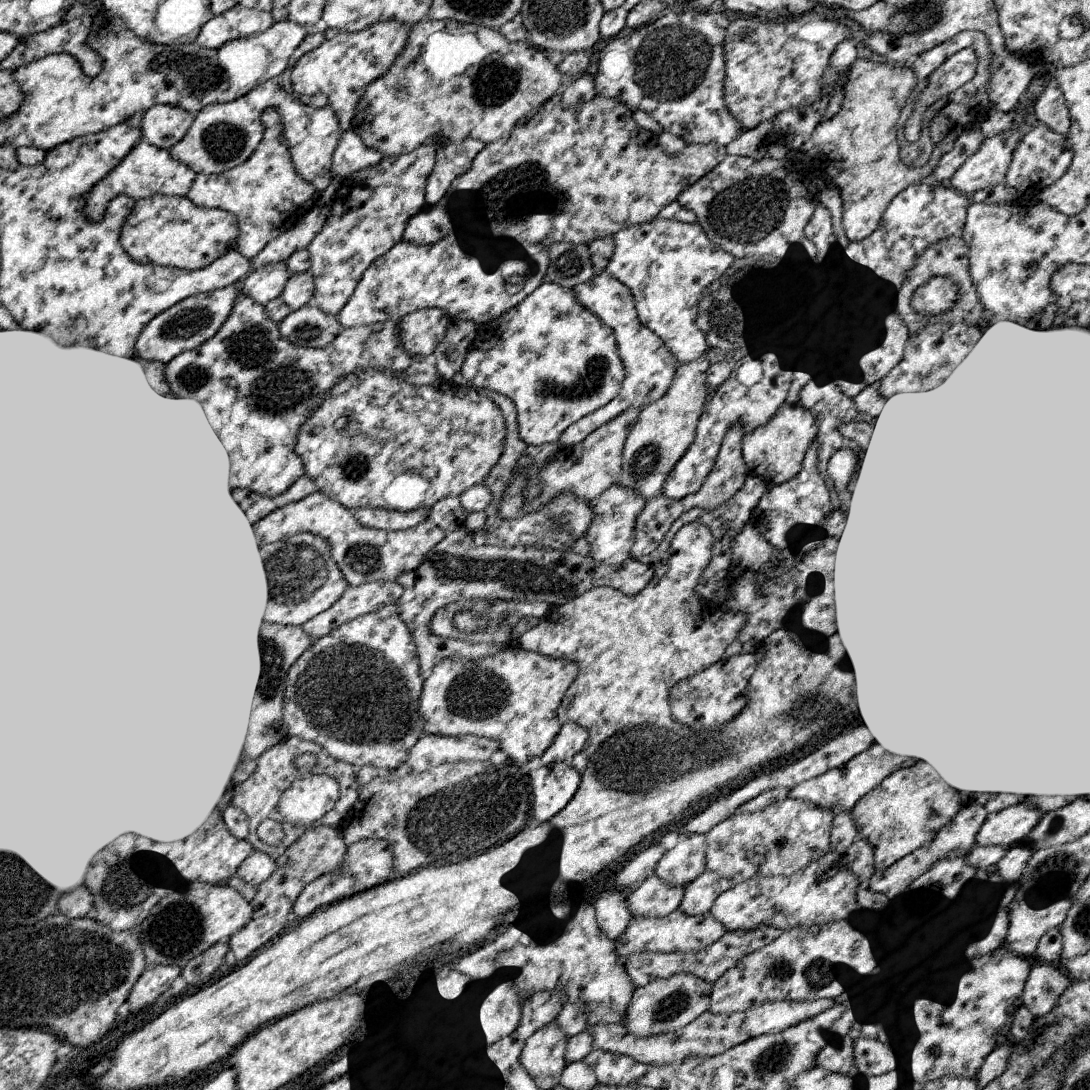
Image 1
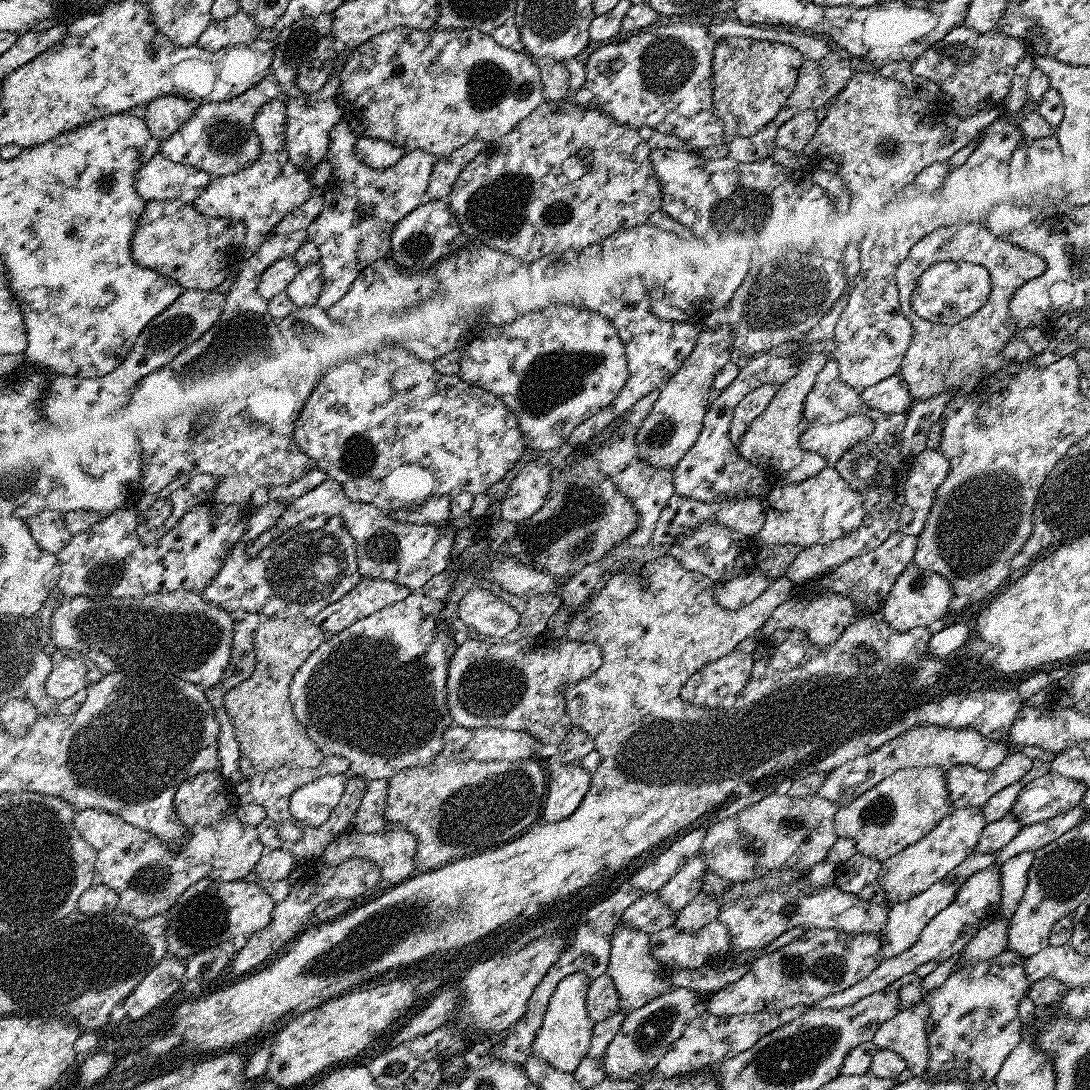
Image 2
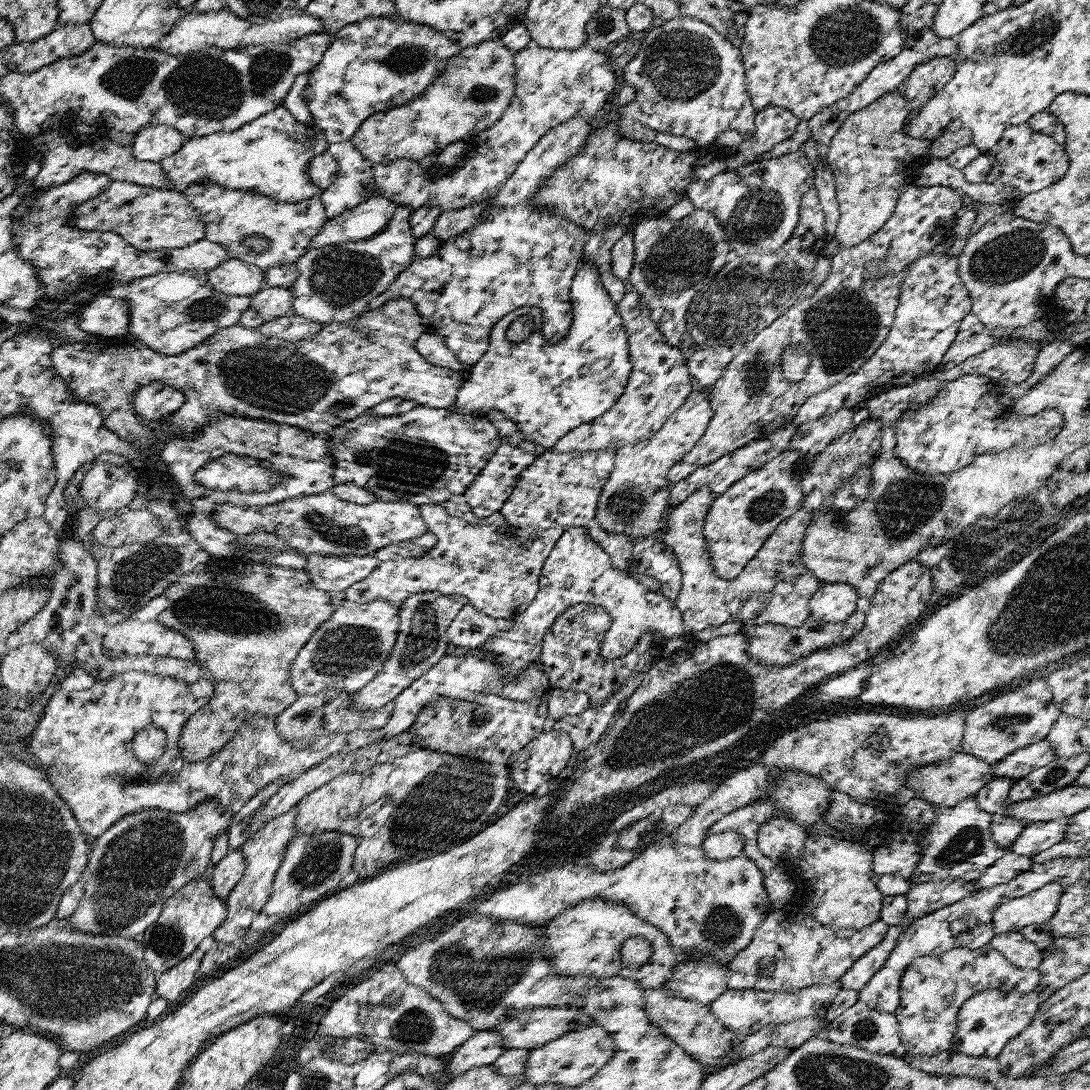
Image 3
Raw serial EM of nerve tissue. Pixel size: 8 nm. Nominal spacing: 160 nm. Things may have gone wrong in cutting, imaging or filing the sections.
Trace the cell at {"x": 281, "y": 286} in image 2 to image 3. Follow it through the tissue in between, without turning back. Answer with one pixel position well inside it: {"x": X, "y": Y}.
{"x": 239, "y": 278}

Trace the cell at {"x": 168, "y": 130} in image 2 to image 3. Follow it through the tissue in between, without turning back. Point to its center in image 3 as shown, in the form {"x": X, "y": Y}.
{"x": 153, "y": 145}

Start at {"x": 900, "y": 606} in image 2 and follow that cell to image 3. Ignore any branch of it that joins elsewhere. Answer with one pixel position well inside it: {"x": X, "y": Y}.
{"x": 835, "y": 603}

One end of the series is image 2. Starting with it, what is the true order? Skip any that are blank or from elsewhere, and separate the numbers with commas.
2, 1, 3

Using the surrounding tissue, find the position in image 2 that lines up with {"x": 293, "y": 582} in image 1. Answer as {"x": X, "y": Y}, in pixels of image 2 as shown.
{"x": 301, "y": 580}

